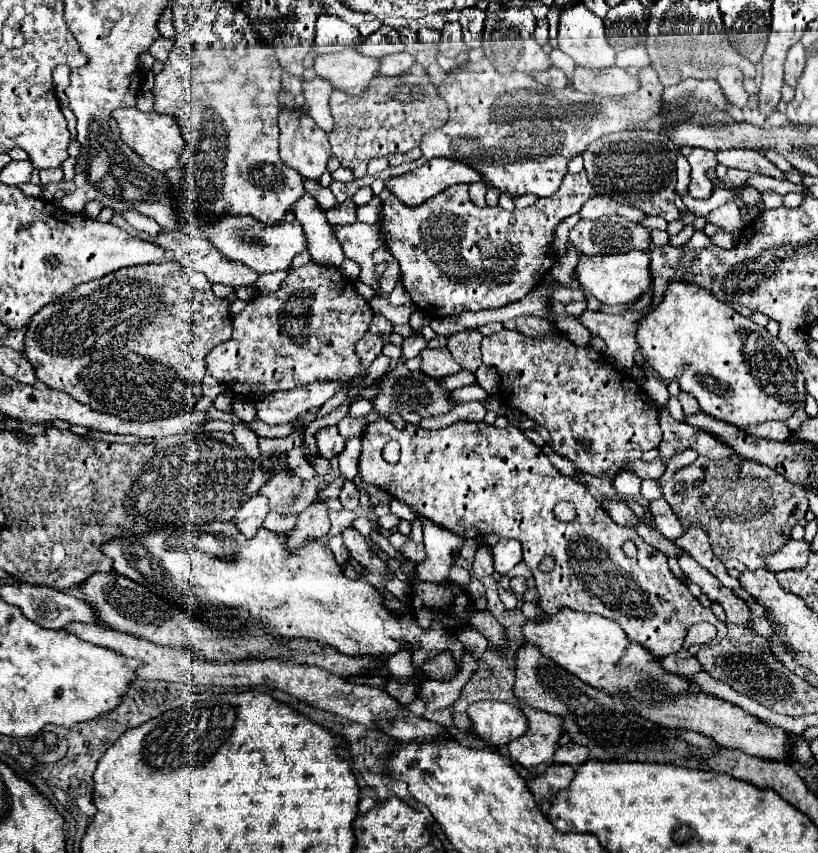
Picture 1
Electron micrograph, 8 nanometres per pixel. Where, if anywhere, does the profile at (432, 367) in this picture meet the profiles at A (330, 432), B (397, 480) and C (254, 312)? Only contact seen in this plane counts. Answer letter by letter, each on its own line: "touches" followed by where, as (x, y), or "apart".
A: apart
B: apart
C: apart

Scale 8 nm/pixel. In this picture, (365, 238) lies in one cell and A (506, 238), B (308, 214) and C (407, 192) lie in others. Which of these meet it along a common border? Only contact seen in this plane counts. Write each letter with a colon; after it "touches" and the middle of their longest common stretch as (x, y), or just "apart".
A: touches (383, 234)
B: touches (339, 242)
C: apart

